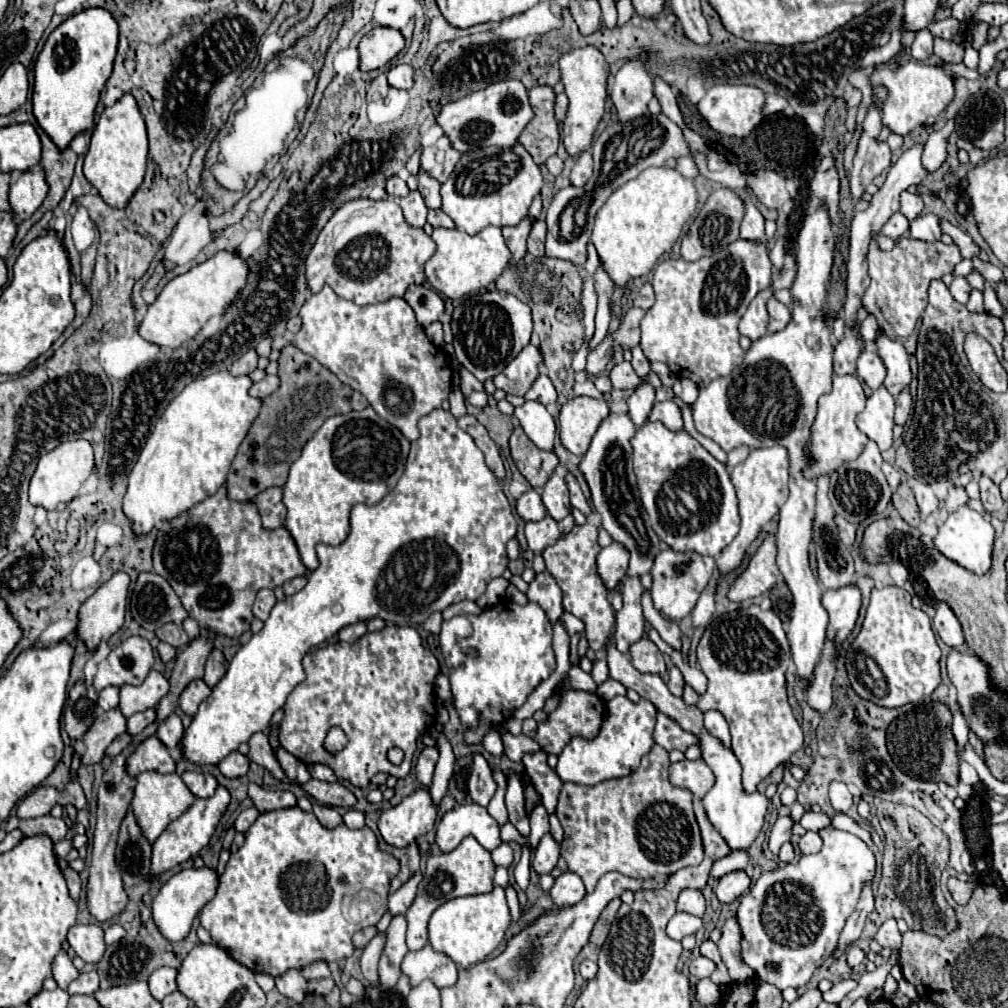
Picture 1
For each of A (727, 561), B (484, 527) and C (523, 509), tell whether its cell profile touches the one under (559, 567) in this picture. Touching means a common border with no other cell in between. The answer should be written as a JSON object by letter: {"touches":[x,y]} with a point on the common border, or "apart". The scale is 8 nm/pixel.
{"A":"apart","B":"apart","C":"apart"}

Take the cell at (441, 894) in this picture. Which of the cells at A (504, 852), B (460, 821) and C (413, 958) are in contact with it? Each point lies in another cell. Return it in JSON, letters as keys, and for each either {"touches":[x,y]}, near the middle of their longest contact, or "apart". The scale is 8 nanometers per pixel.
{"A":{"touches":[492,858]},"B":{"touches":[462,840]},"C":{"touches":[418,949]}}

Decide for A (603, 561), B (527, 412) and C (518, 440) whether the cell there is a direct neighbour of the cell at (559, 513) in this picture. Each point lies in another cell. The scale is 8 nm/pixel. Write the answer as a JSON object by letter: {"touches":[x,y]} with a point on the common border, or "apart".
{"A":"apart","B":"apart","C":{"touches":[546,482]}}

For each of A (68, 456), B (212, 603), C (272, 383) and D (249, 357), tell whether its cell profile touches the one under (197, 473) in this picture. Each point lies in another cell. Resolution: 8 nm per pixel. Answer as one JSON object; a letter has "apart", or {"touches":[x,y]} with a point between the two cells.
{"A":"apart","B":{"touches":[192,506]},"C":{"touches":[253,395]},"D":{"touches":[237,375]}}

